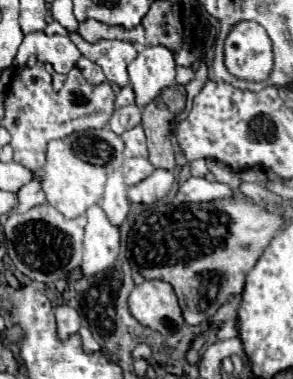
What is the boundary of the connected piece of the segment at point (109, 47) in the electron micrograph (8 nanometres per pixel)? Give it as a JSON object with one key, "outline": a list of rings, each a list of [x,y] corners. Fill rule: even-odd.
{"outline":[[[57,21],[48,24],[46,34],[62,34],[70,37],[76,47],[82,51],[86,59],[92,59],[98,63],[110,83],[116,83],[120,87],[128,85],[128,73],[126,65],[138,55],[138,49],[134,43],[118,41],[118,39],[100,39],[96,43],[88,43],[77,32],[70,32],[61,26]]]}

